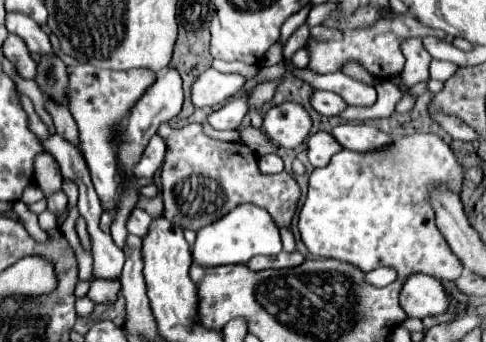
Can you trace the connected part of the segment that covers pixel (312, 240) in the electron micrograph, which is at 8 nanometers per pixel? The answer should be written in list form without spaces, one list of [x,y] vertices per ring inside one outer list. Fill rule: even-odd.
[[[415,132],[393,140],[387,148],[375,152],[347,152],[345,148],[331,158],[323,168],[315,168],[309,176],[309,192],[299,208],[299,232],[307,250],[321,258],[335,258],[347,264],[355,264],[363,272],[371,272],[381,266],[397,270],[401,282],[411,274],[429,274],[437,280],[457,280],[463,272],[463,264],[447,248],[443,234],[435,224],[435,210],[427,192],[433,184],[443,184],[451,192],[461,194],[465,170],[459,164],[451,146],[437,134]]]

